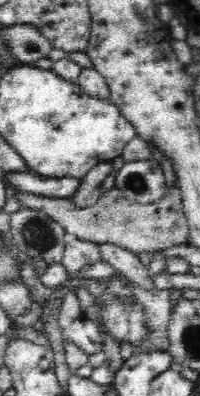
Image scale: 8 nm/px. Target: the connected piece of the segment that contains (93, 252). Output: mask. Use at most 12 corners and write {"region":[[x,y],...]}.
{"region":[[65,235],[61,264],[72,280],[84,266],[106,263],[97,244]]}

